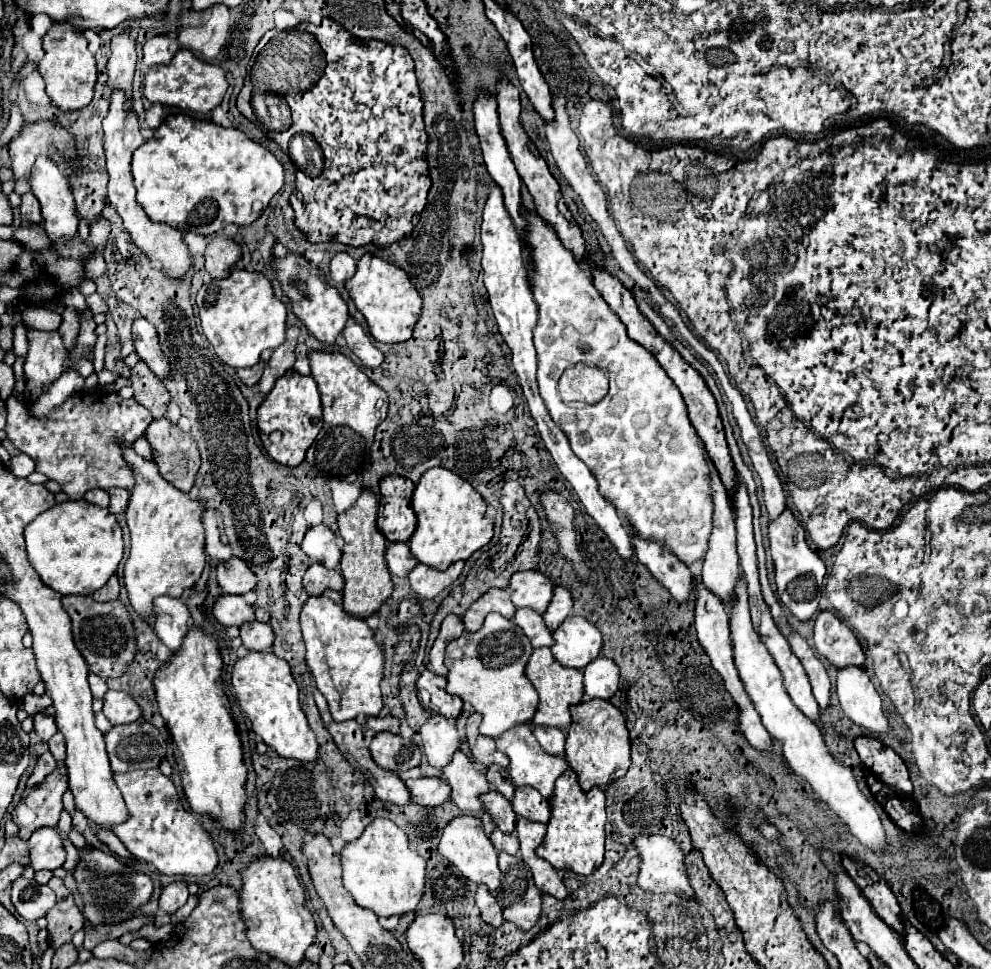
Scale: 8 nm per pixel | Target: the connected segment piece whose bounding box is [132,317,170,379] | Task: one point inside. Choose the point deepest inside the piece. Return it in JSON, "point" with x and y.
{"point":[145,339]}

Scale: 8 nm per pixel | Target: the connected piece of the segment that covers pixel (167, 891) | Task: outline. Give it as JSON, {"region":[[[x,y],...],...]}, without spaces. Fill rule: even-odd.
{"region":[[[174,881],[164,887],[160,895],[160,909],[166,913],[174,913],[178,907],[182,907],[188,901],[188,883],[186,881]]]}

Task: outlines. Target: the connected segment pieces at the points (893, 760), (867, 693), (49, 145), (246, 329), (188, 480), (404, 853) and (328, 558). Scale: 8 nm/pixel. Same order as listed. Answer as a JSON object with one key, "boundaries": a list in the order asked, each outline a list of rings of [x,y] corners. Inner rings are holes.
{"boundaries":[[[[868,737],[856,739],[854,747],[856,747],[858,755],[860,755],[862,765],[870,773],[874,773],[884,785],[894,787],[896,791],[906,793],[906,795],[914,793],[906,763],[890,747],[882,745],[876,739],[868,739]]],[[[844,667],[838,669],[836,693],[842,711],[862,729],[870,731],[872,735],[886,735],[892,731],[888,717],[882,711],[880,695],[860,667]]],[[[38,121],[24,127],[20,135],[10,141],[14,179],[28,177],[36,157],[50,153],[58,155],[56,163],[74,159],[74,137],[54,121]]],[[[234,267],[230,277],[204,283],[196,295],[196,305],[206,339],[230,367],[252,367],[264,349],[276,349],[284,343],[286,305],[276,299],[272,283],[264,273]]],[[[166,419],[152,421],[146,429],[146,439],[154,449],[154,463],[158,465],[160,475],[176,489],[188,493],[200,467],[196,441]]],[[[374,819],[356,841],[344,845],[340,861],[342,881],[358,905],[374,911],[378,917],[402,915],[416,909],[424,891],[426,861],[410,849],[408,837],[390,819]]],[[[324,523],[308,529],[308,533],[306,533],[304,541],[302,541],[302,551],[312,561],[316,561],[320,565],[326,565],[328,569],[336,569],[340,565],[342,551],[336,545],[334,533]]]]}

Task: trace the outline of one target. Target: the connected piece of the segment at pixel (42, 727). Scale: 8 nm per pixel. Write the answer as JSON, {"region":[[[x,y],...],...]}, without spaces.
{"region":[[[36,713],[36,715],[34,715],[34,731],[36,731],[36,735],[38,735],[42,741],[48,741],[52,735],[58,733],[56,723],[54,723],[54,717],[46,717],[46,715]]]}

